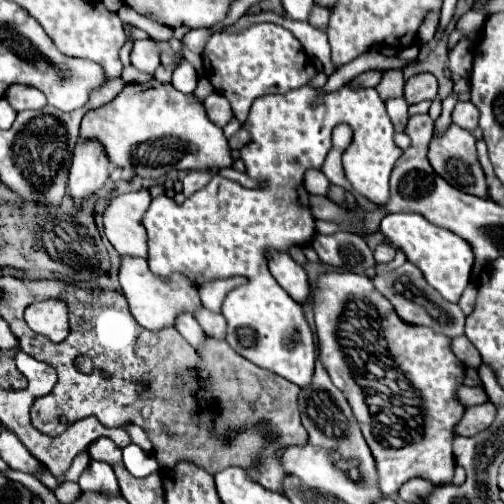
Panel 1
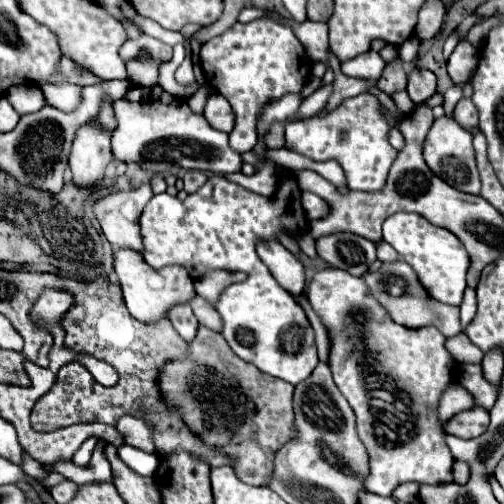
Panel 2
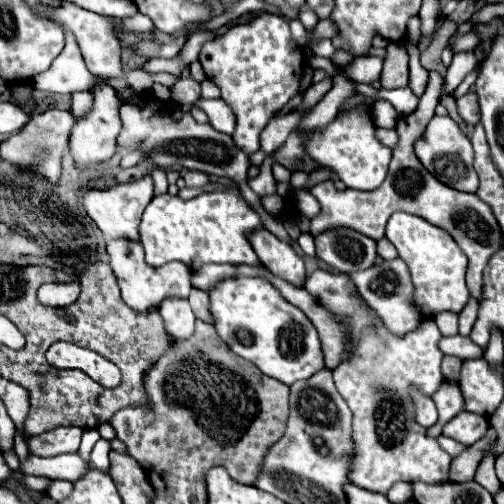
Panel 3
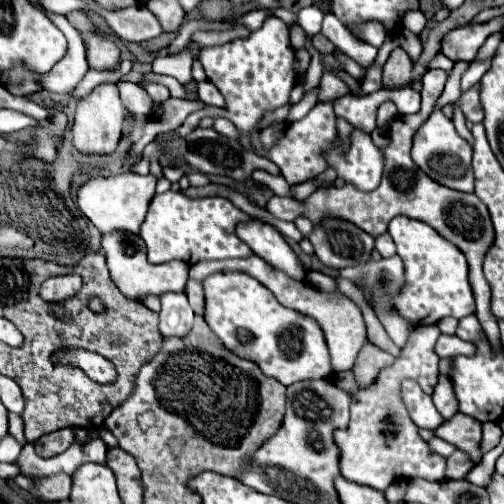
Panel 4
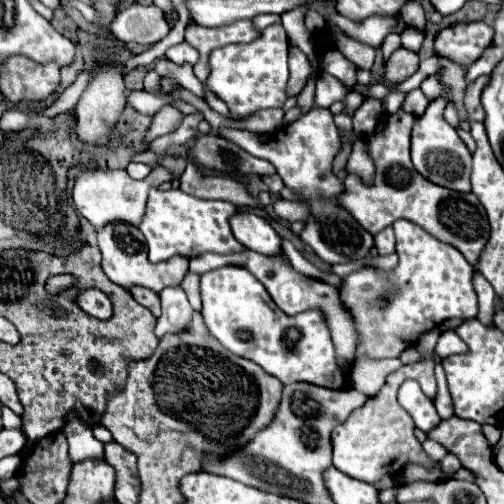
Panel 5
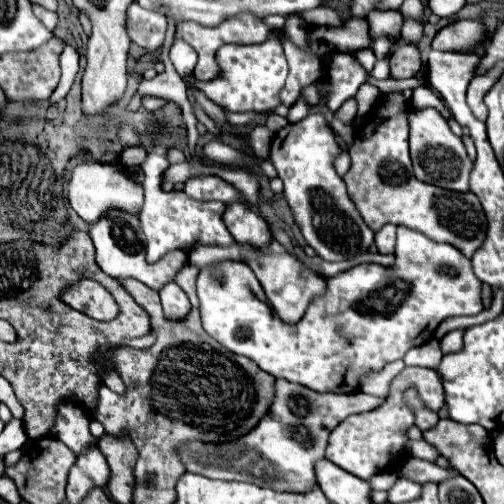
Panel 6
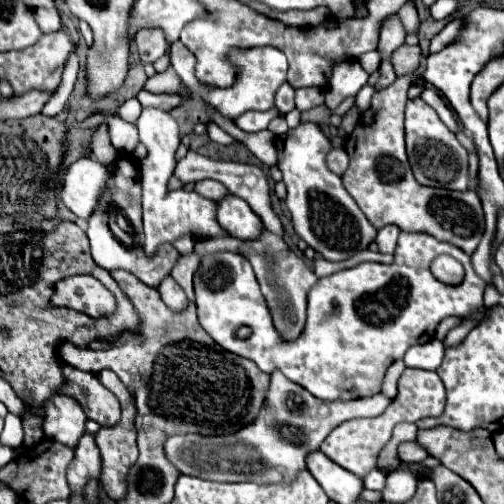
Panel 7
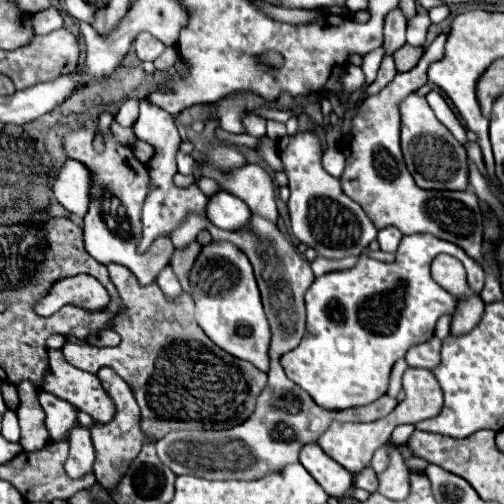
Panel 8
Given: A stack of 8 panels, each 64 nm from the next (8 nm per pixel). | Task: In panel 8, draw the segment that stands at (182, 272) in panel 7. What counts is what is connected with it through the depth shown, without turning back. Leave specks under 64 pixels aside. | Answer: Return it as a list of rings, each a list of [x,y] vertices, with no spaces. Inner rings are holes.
[[[192,242],[188,248],[176,250],[174,256],[172,256],[172,260],[170,260],[170,266],[172,266],[172,270],[176,272],[176,276],[178,276],[180,284],[182,284],[182,288],[184,288],[184,292],[190,292],[190,294],[192,294],[192,288],[190,288],[188,276],[190,276],[192,264],[196,262],[196,256],[200,254],[200,248],[202,248],[202,246],[200,246],[198,242]]]

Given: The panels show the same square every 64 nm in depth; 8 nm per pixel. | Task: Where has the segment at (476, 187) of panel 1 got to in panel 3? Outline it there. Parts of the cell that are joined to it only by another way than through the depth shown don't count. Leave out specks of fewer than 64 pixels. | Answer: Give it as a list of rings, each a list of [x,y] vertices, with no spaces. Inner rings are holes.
[[[434,116],[428,124],[424,136],[414,146],[418,160],[426,166],[426,170],[436,176],[446,186],[460,192],[476,192],[478,190],[478,174],[474,170],[474,152],[470,138],[460,130],[460,126],[450,116]]]

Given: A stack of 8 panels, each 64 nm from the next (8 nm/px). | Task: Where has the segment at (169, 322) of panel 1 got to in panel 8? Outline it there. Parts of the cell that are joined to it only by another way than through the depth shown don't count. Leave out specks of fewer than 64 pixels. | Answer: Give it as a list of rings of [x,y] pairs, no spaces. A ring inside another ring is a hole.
[[[80,128],[64,138],[64,148],[70,158],[84,162],[92,172],[92,190],[90,190],[90,208],[84,216],[84,244],[88,254],[98,260],[100,264],[120,264],[126,266],[142,284],[156,282],[156,276],[170,264],[170,258],[174,254],[174,246],[170,238],[162,236],[158,238],[152,248],[146,254],[138,252],[138,240],[142,232],[142,204],[146,198],[146,186],[148,186],[148,170],[146,166],[136,160],[130,146],[120,146],[112,140],[110,130],[106,130],[106,150],[98,154],[92,148],[96,128]]]

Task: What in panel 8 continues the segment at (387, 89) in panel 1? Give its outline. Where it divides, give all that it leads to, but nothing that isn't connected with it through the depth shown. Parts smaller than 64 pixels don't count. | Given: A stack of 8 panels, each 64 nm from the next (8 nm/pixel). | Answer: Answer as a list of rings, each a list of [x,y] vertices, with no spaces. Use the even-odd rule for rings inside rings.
[[[404,44],[402,48],[398,48],[392,56],[394,56],[394,62],[396,62],[396,70],[398,72],[408,72],[412,70],[420,58],[422,58],[422,52],[424,48],[416,48],[416,46],[410,46],[410,44]]]

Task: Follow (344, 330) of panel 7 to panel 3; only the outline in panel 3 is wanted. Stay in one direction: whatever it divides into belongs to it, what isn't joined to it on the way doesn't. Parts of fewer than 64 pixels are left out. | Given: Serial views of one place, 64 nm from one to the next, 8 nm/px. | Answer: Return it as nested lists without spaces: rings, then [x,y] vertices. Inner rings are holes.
[[[394,213],[386,224],[386,238],[396,246],[400,258],[406,260],[412,282],[414,282],[414,298],[422,308],[424,316],[432,316],[442,310],[460,312],[468,302],[468,288],[464,282],[466,274],[466,254],[460,250],[456,240],[446,234],[442,228],[426,222],[420,216],[410,216],[407,213]],[[228,278],[220,286],[216,286],[210,292],[210,310],[216,318],[216,332],[220,338],[230,346],[232,352],[236,352],[240,358],[256,364],[262,374],[276,378],[288,386],[292,386],[298,380],[306,380],[312,374],[316,374],[322,366],[322,350],[320,350],[320,340],[316,334],[316,328],[312,322],[288,300],[280,296],[280,290],[266,278]]]

